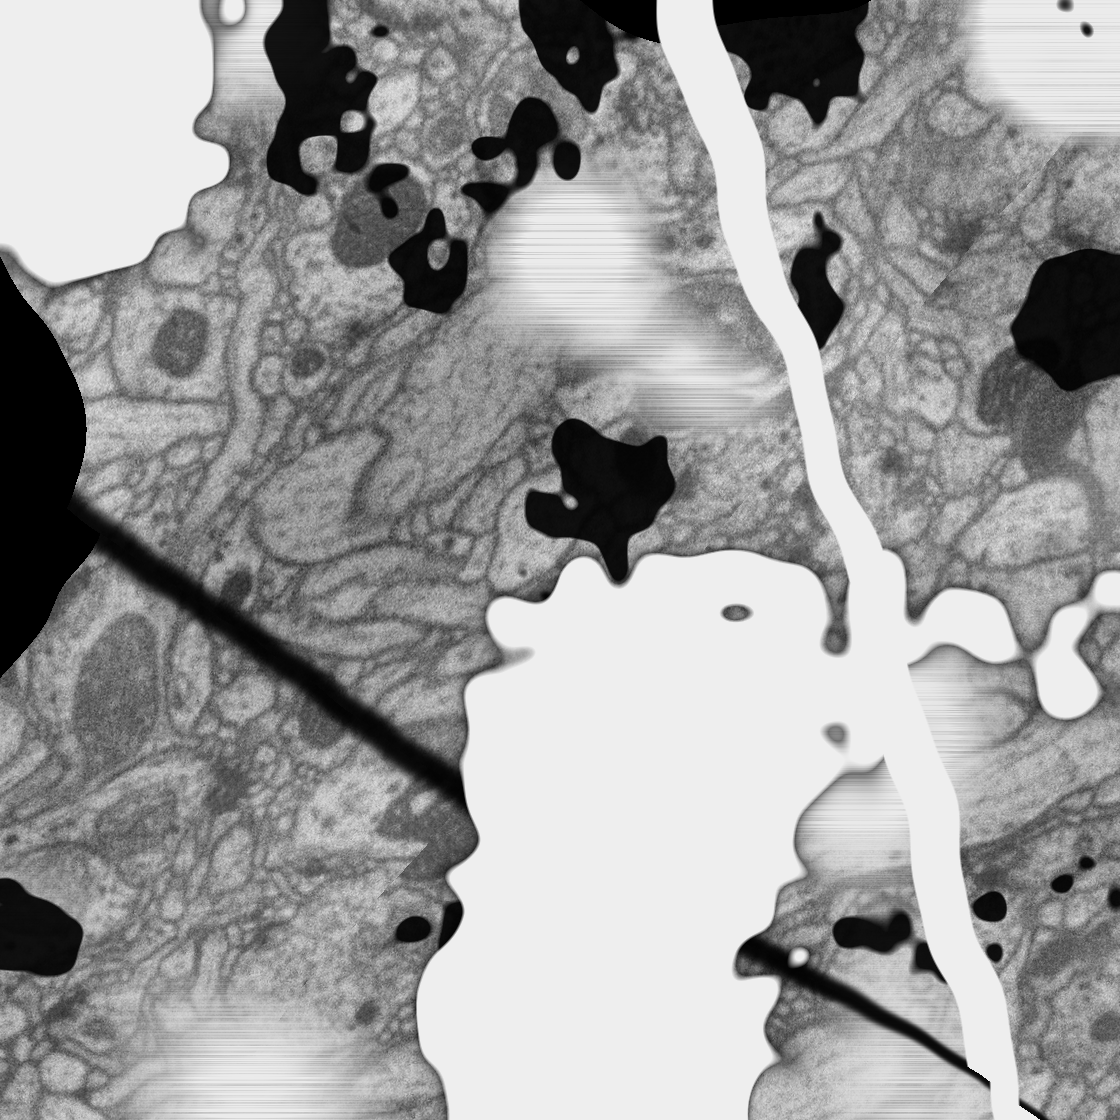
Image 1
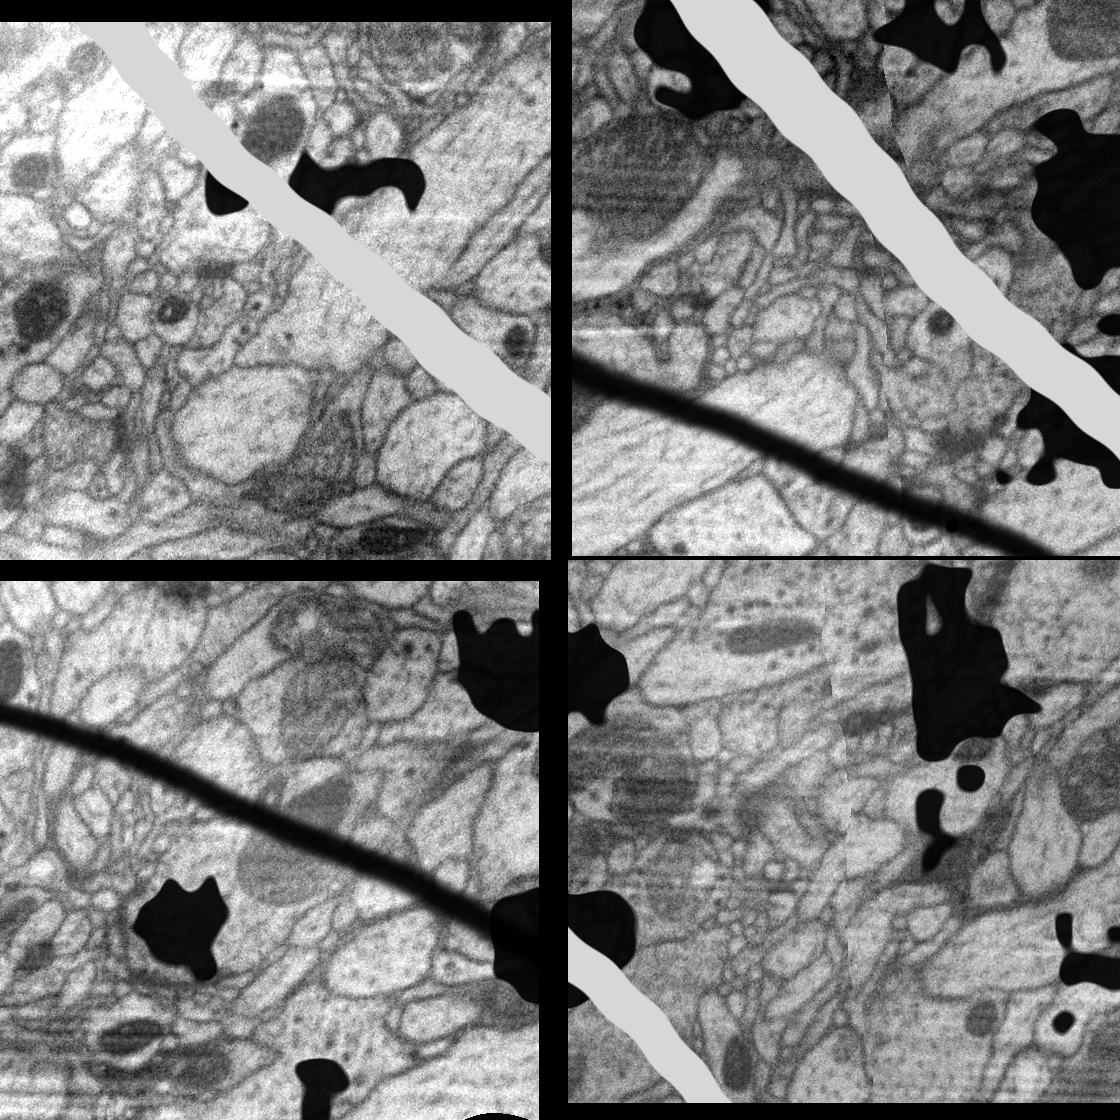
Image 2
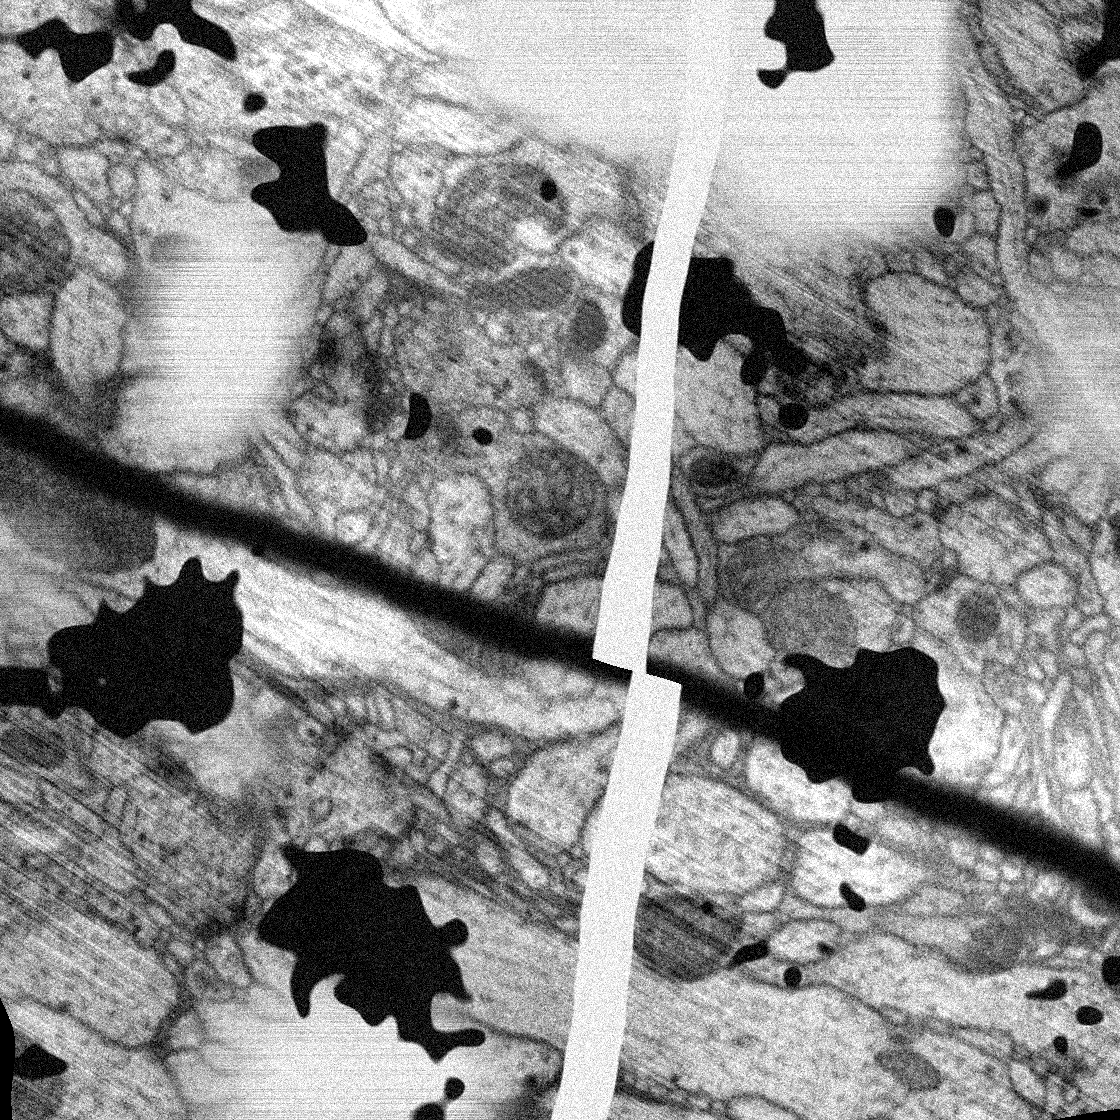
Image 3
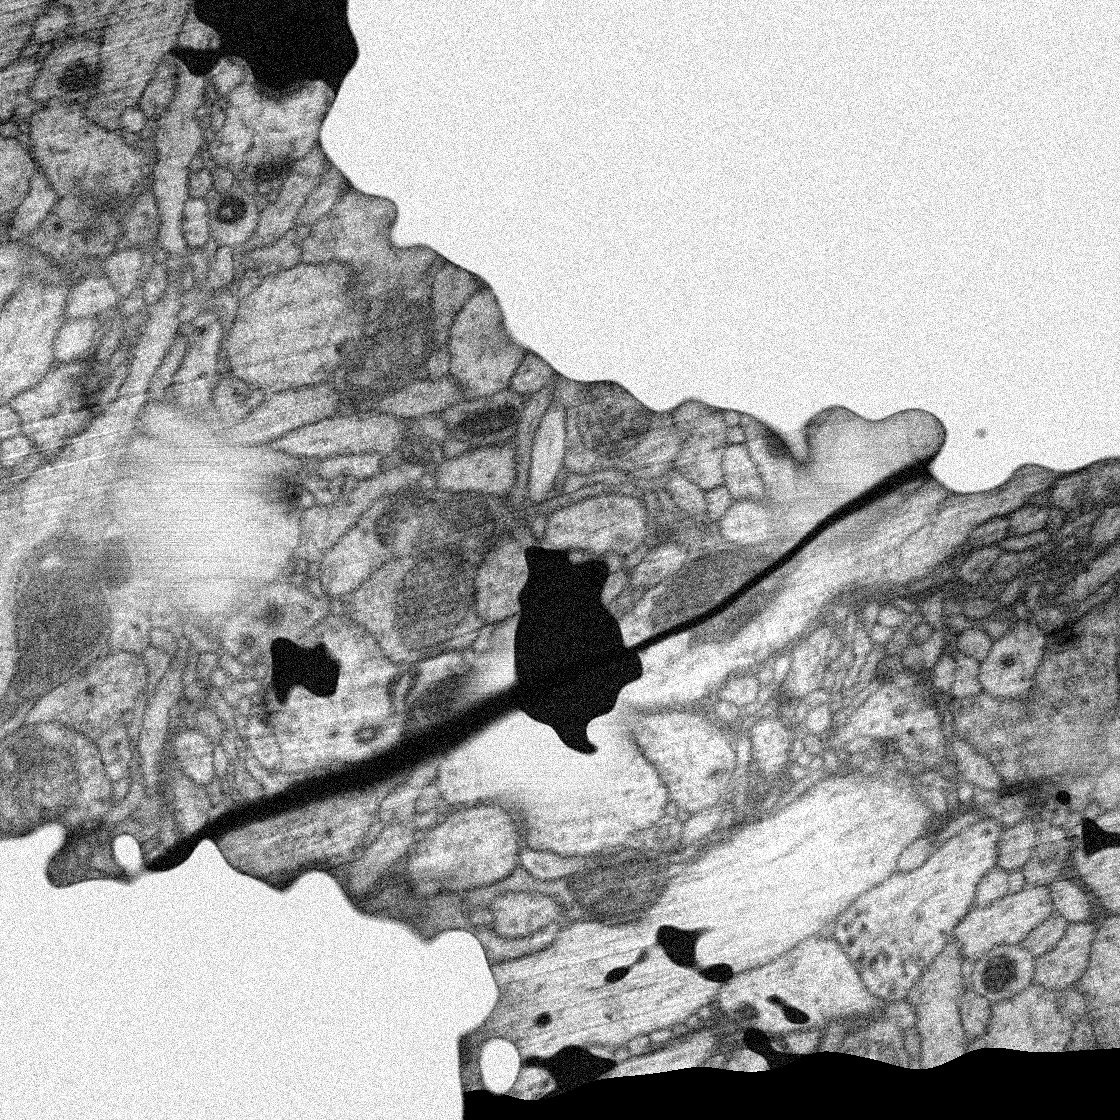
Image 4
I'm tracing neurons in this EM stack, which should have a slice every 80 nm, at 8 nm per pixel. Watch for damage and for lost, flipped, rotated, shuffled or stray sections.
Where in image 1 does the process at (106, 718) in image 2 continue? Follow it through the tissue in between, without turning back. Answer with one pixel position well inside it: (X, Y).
(248, 695)

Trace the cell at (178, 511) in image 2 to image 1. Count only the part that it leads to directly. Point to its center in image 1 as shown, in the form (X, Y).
(274, 578)

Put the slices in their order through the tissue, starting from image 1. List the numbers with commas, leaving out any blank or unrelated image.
1, 3, 4, 2

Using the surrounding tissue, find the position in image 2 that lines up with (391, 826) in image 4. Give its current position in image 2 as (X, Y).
(306, 937)

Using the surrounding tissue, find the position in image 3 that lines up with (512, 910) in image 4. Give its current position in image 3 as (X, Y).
(800, 937)

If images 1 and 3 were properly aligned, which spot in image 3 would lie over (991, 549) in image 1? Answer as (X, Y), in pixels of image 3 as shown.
(230, 455)

